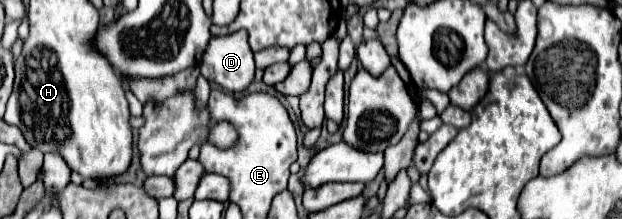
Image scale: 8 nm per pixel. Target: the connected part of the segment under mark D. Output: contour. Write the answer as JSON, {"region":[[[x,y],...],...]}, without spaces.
{"region":[[[246,30],[212,38],[200,62],[202,76],[228,92],[244,92],[254,80],[254,70],[256,66]]]}

